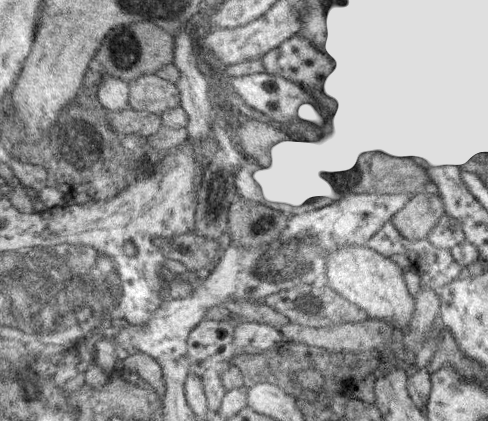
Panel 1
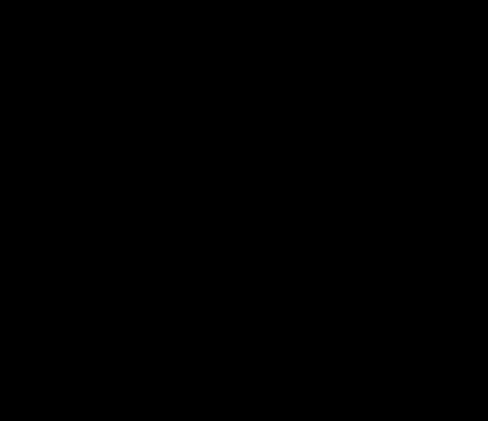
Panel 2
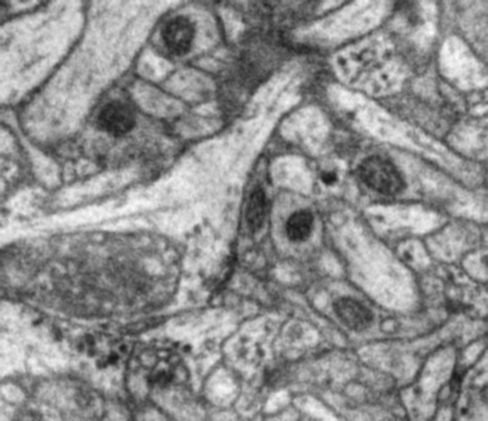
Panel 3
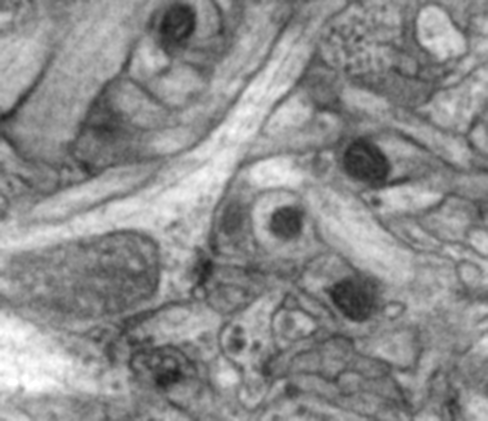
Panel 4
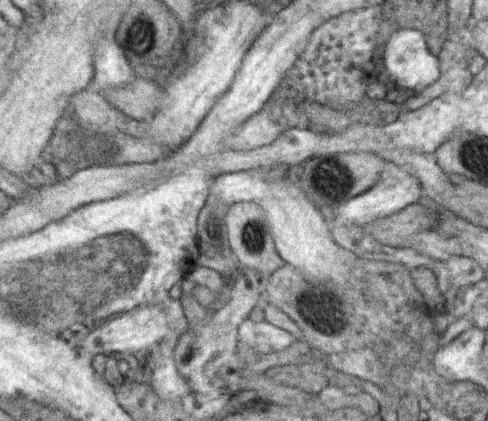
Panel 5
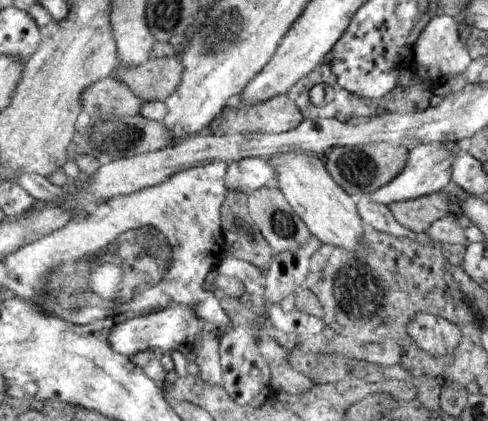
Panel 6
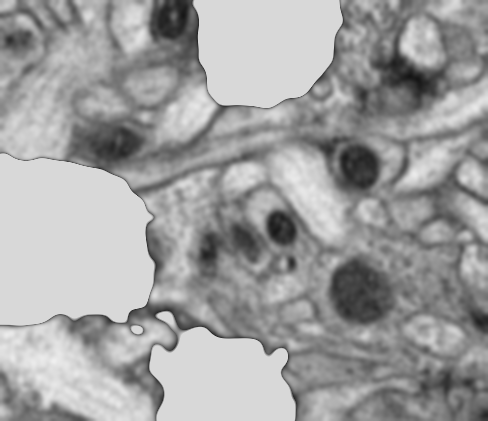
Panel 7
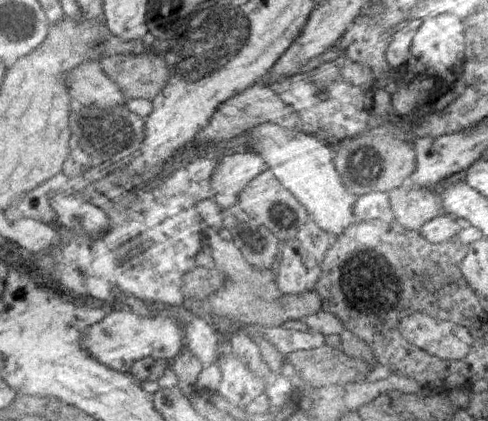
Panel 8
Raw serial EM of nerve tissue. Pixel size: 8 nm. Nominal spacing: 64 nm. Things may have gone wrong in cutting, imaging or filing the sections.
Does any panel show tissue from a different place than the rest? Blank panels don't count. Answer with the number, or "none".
none

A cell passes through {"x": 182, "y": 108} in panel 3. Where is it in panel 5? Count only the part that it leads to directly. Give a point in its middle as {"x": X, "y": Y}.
{"x": 94, "y": 112}

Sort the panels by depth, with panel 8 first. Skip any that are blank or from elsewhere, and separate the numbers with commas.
8, 7, 6, 5, 4, 3, 1

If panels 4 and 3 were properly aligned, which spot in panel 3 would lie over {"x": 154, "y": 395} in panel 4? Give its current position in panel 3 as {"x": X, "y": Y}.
{"x": 146, "y": 396}

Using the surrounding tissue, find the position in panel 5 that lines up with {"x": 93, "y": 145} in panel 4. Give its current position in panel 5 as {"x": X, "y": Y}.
{"x": 63, "y": 148}

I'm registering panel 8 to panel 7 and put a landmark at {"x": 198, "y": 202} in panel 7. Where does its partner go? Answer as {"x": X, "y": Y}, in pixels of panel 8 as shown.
{"x": 197, "y": 194}

